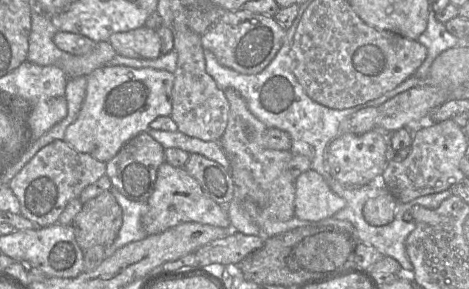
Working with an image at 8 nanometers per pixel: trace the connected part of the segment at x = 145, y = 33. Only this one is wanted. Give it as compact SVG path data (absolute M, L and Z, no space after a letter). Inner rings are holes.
M146 25L127 32L114 33L109 42L117 54L128 58L156 59L162 55L158 32Z

